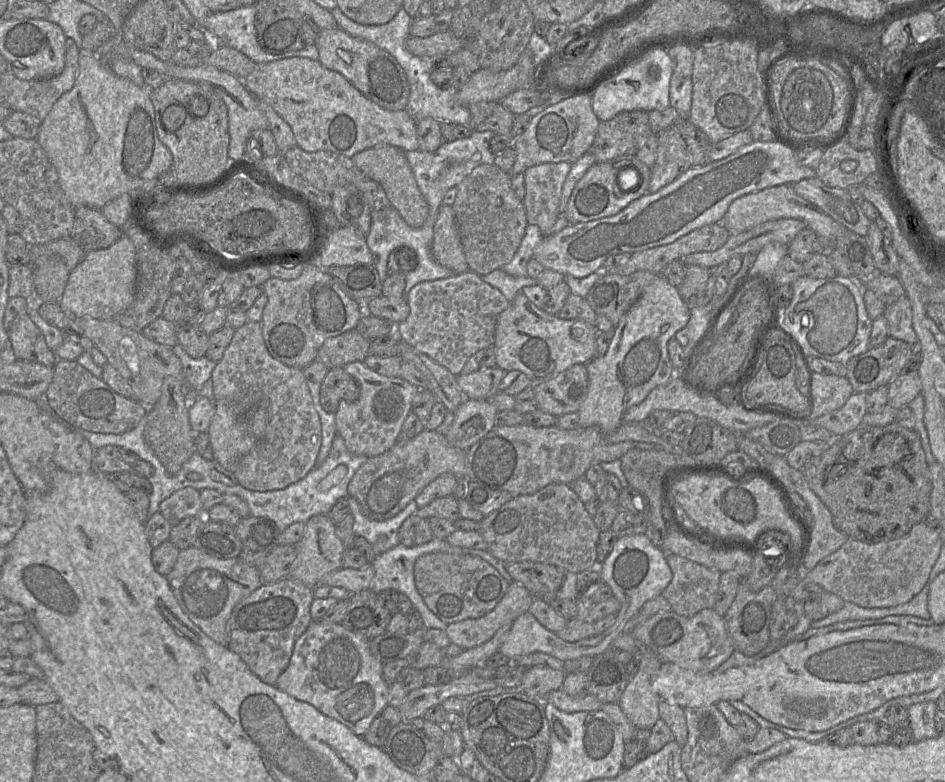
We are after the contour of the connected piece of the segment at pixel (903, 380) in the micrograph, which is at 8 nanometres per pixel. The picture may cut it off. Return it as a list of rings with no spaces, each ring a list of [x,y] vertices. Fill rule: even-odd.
[[[906,369],[888,384],[887,405],[900,409],[922,393],[922,383],[915,369]]]

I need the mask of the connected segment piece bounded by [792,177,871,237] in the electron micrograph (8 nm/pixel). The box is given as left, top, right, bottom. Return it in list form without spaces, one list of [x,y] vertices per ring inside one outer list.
[[[818,177],[802,179],[792,184],[792,188],[798,196],[816,205],[821,211],[843,225],[849,231],[866,237],[871,221],[865,215],[861,206],[852,200],[847,189],[829,187]]]

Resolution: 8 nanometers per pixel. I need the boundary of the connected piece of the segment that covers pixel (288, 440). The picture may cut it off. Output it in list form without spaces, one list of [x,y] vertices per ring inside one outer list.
[[[248,321],[243,326],[235,330],[231,342],[224,351],[222,359],[216,363],[211,377],[214,391],[213,402],[226,401],[226,403],[232,407],[236,417],[247,426],[248,430],[254,435],[256,439],[253,448],[246,455],[241,457],[241,459],[236,463],[236,470],[233,472],[233,475],[238,484],[248,490],[259,492],[281,490],[303,479],[314,468],[314,464],[322,444],[322,425],[320,416],[316,411],[312,401],[307,379],[304,376],[303,369],[288,366],[274,358],[269,353],[263,338],[262,326],[260,322]]]

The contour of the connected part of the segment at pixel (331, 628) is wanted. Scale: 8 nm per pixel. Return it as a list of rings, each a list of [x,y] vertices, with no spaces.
[[[312,621],[296,641],[289,665],[275,686],[297,700],[311,704],[363,738],[374,719],[388,705],[390,686],[383,678],[383,663],[372,654],[369,641],[341,623]]]

